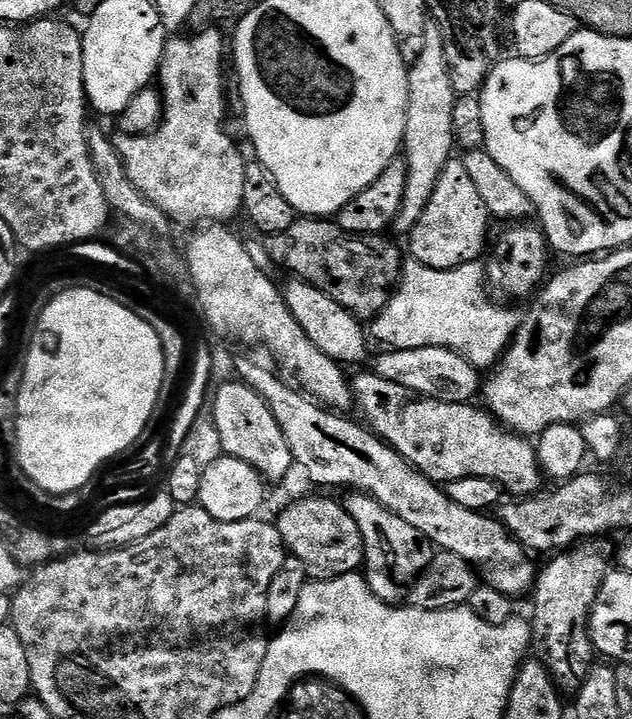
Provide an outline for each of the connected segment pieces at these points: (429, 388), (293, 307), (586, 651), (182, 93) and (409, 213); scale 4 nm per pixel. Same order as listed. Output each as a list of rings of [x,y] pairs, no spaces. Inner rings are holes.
[[[422,346],[414,350],[393,348],[384,350],[384,353],[374,360],[370,364],[371,371],[377,376],[386,378],[386,382],[398,382],[398,386],[406,386],[406,390],[414,390],[426,398],[438,398],[438,402],[467,404],[477,399],[482,388],[481,369],[475,368],[462,353],[452,348],[442,346]]]
[[[292,278],[289,281],[289,284],[285,283],[282,288],[284,301],[286,306],[290,306],[290,314],[298,318],[298,326],[306,330],[306,338],[310,338],[310,342],[314,342],[314,346],[318,346],[322,354],[326,354],[341,366],[360,364],[364,359],[367,361],[370,336],[365,325],[355,316],[351,316],[342,306],[338,306],[334,298],[322,294],[322,290],[310,286],[304,280]]]
[[[580,547],[553,555],[549,559],[553,560],[537,571],[534,585],[536,601],[532,604],[530,615],[531,647],[564,694],[580,691],[597,659],[598,653],[592,646],[592,639],[588,637],[588,616],[598,598],[598,590],[610,571],[610,565],[604,561],[598,549]]]
[[[207,27],[203,30],[193,31],[192,36],[180,36],[177,40],[169,39],[164,45],[164,58],[160,62],[158,69],[158,91],[164,98],[164,115],[160,117],[160,125],[156,127],[155,132],[148,132],[144,136],[125,136],[123,134],[115,137],[114,143],[118,154],[126,168],[126,174],[130,182],[140,193],[146,197],[158,210],[162,210],[169,221],[180,224],[192,224],[191,226],[204,226],[209,222],[232,222],[237,215],[241,215],[244,199],[242,198],[242,186],[246,186],[246,174],[244,166],[246,157],[236,149],[236,144],[230,137],[224,133],[224,40],[219,36],[215,27]]]
[[[437,24],[426,26],[426,38],[422,51],[408,70],[408,109],[406,110],[406,130],[402,159],[406,162],[406,196],[402,198],[402,210],[394,225],[401,234],[411,232],[412,227],[422,218],[422,210],[438,186],[442,170],[453,159],[452,148],[457,147],[454,134],[454,106],[457,102],[456,91],[450,82],[450,70],[446,62],[446,46],[442,42],[442,30]]]

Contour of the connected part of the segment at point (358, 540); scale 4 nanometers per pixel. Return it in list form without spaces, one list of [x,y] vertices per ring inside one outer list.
[[[308,496],[305,500],[296,500],[280,517],[275,517],[274,523],[280,532],[287,555],[299,562],[312,580],[333,580],[357,571],[364,563],[362,530],[358,530],[358,522],[350,518],[339,499],[336,501],[327,500],[324,496]]]

